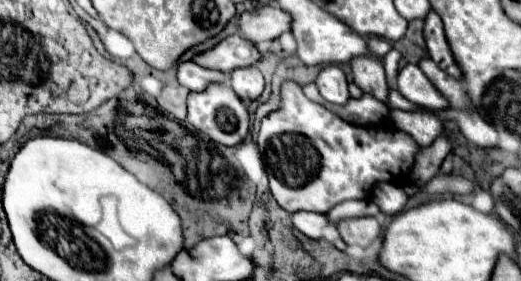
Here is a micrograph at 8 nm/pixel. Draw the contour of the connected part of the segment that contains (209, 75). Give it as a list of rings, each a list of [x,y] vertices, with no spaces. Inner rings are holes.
[[[194,61],[178,65],[178,83],[190,91],[204,91],[212,83],[226,83],[228,75],[214,69],[204,69]]]

